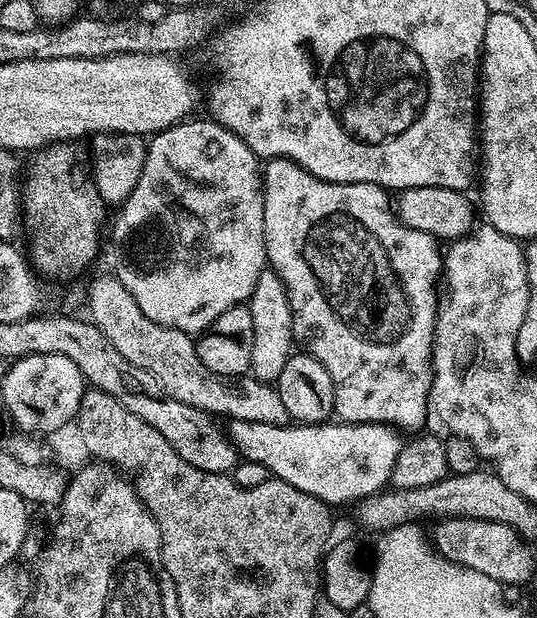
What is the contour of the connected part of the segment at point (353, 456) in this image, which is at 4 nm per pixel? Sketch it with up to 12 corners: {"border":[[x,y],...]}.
{"border":[[231,418],[245,461],[334,508],[387,489],[382,422]]}

